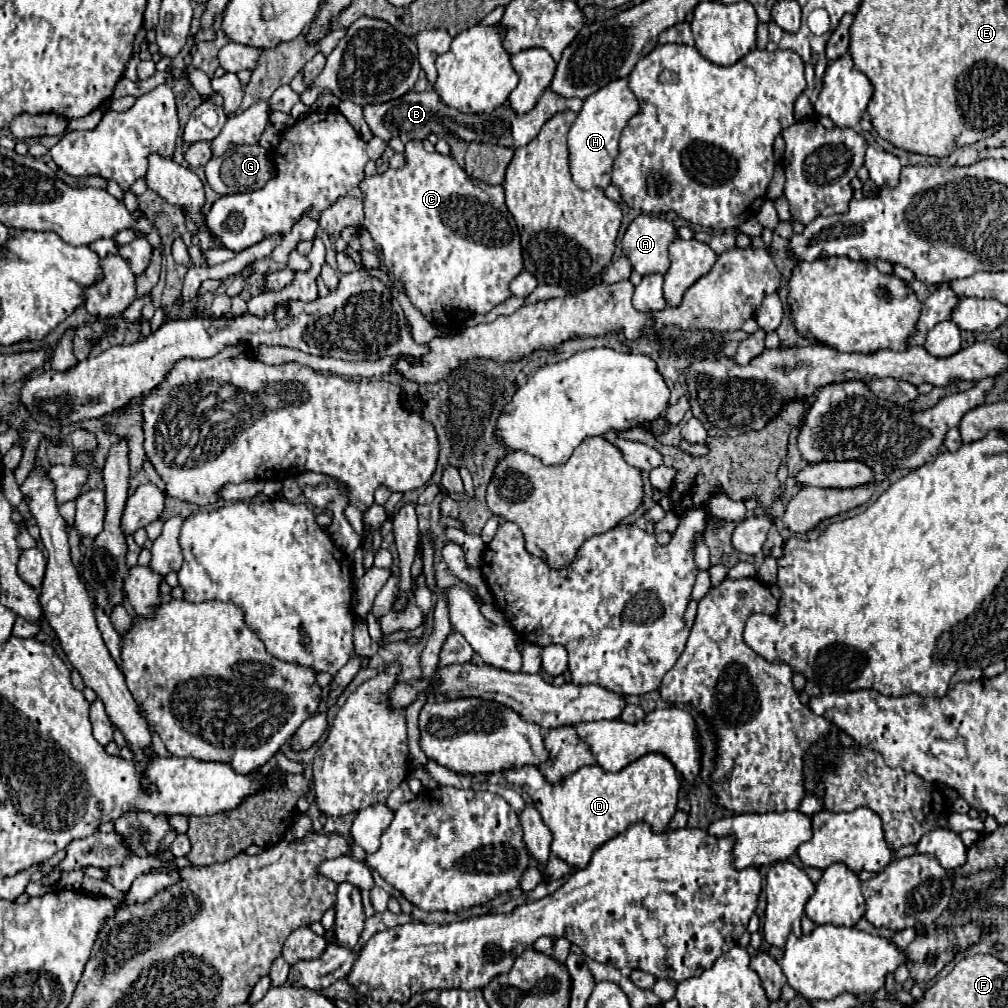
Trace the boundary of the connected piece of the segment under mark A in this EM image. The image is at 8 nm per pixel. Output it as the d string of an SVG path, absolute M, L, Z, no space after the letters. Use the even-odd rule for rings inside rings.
M638 215L622 237L622 251L630 259L632 269L642 277L666 273L670 267L668 245L674 239L676 229L672 223L650 215Z

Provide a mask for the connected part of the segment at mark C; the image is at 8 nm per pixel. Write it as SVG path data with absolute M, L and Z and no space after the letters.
M408 141L406 143L406 151L404 151L404 157L406 157L406 165L402 169L386 169L384 173L376 173L372 177L366 177L362 183L360 183L360 191L364 193L364 207L366 207L366 217L364 217L364 227L370 231L374 243L380 247L378 251L378 259L390 269L390 273L394 275L396 281L402 281L404 285L404 293L408 295L410 303L428 319L432 321L434 325L438 327L454 327L458 323L462 323L464 319L468 319L470 315L484 315L488 313L492 307L496 307L498 303L506 301L510 297L510 291L508 291L508 285L510 281L522 271L522 247L520 247L520 235L518 235L518 227L516 227L516 221L512 219L510 211L506 209L506 203L504 203L504 189L502 185L488 185L480 179L474 179L474 177L468 177L468 173L454 161L454 157L448 157L448 155L440 155L440 153L428 153L424 147L422 147L422 141Z

